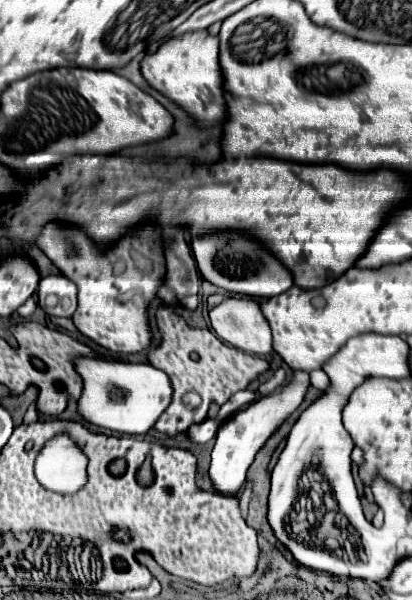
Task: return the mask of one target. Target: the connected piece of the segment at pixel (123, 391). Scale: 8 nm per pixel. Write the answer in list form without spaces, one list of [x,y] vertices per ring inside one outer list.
[[[77,356],[73,364],[83,380],[79,412],[87,422],[99,428],[131,436],[147,434],[171,404],[173,386],[169,382],[169,376],[151,364],[103,360],[91,356]]]

